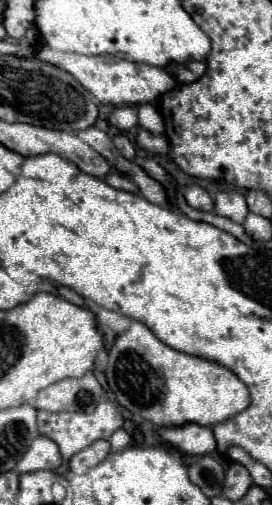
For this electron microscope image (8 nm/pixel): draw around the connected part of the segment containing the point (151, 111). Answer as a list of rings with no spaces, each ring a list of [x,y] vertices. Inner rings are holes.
[[[153,104],[139,106],[139,126],[147,128],[149,132],[155,132],[155,134],[163,134],[165,132],[163,118],[161,118],[159,110]]]

